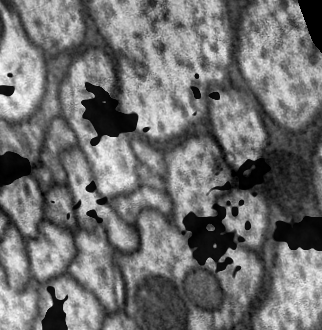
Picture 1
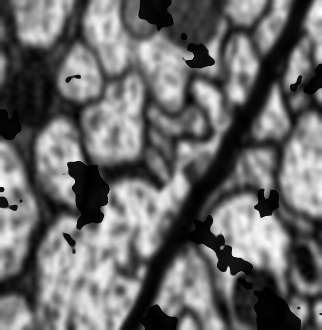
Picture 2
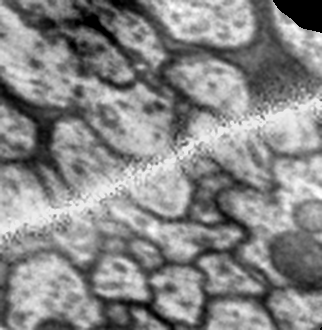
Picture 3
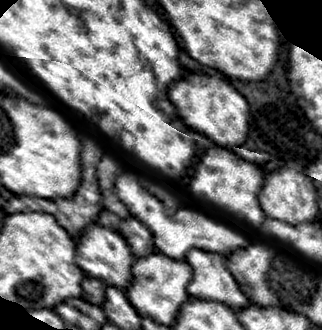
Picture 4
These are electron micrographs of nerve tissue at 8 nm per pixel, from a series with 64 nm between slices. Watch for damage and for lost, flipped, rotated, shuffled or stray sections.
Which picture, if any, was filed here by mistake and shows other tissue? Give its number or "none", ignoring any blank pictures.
none

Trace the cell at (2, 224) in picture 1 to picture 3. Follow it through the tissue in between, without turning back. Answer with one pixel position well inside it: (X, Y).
(118, 317)

